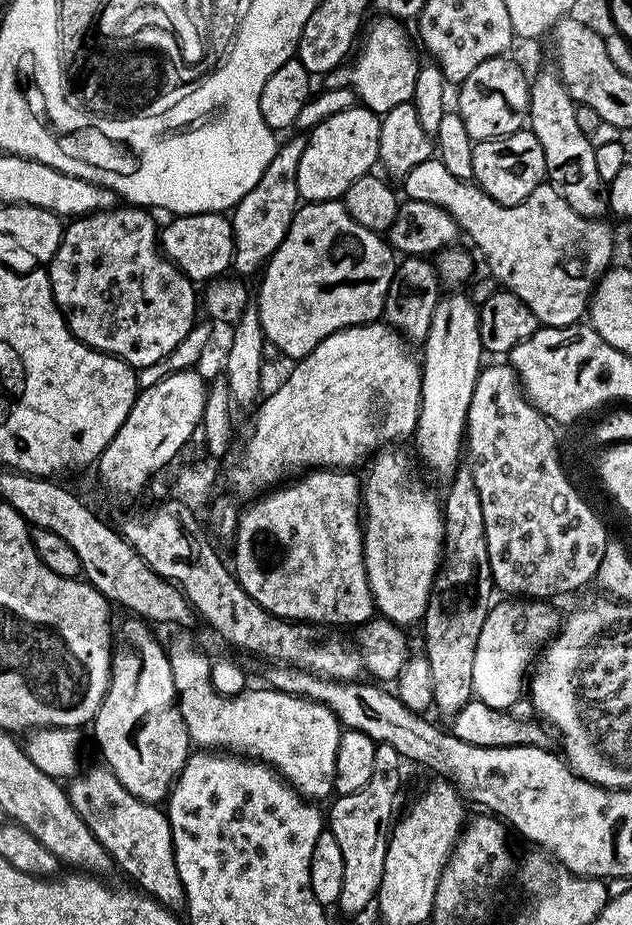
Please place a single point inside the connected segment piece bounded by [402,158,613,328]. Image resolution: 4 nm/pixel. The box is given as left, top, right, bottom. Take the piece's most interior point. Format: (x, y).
(540, 249)

